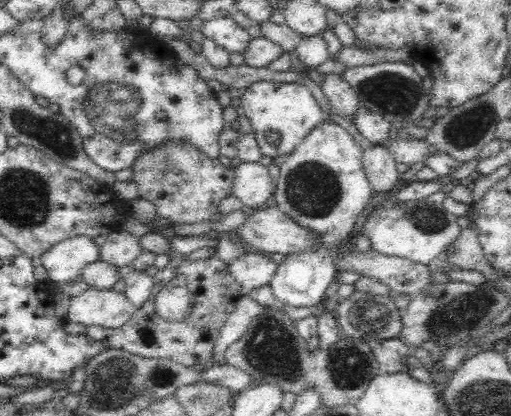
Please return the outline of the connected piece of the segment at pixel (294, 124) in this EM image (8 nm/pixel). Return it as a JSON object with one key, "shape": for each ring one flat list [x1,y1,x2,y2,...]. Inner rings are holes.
{"shape":[[266,80,253,82,242,90,240,98,242,99,240,111,251,121,262,155,275,161,281,155,292,153,306,135,324,121,320,105,308,88,298,82,280,84],[270,130,280,134,280,143,276,147,266,141,266,134]]}

